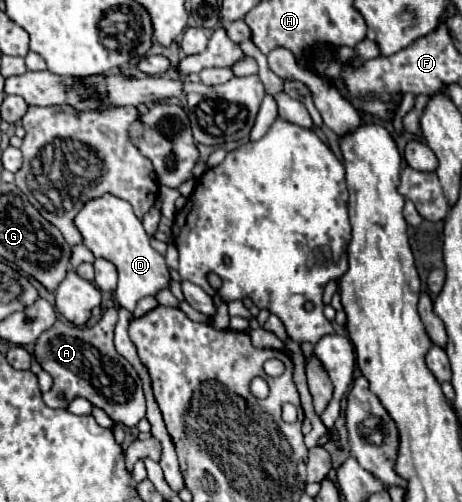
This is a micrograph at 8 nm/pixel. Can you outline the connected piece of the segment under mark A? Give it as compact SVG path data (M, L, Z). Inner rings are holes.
M105 308L101 320L93 328L77 328L63 320L57 320L35 342L35 358L45 372L53 376L51 392L43 394L49 408L67 408L75 398L87 398L93 406L99 406L111 420L135 428L145 418L143 384L133 366L117 354L113 346L113 328L117 324L117 308Z

